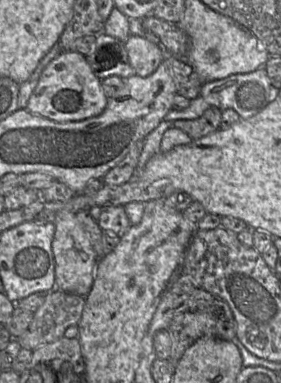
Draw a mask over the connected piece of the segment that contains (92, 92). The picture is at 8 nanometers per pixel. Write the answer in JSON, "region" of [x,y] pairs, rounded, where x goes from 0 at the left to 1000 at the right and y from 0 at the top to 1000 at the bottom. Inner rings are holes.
{"region":[[[228,133],[149,185],[93,285],[206,321],[292,316],[356,300],[384,272],[363,209],[335,191],[306,149],[270,133]]]}

